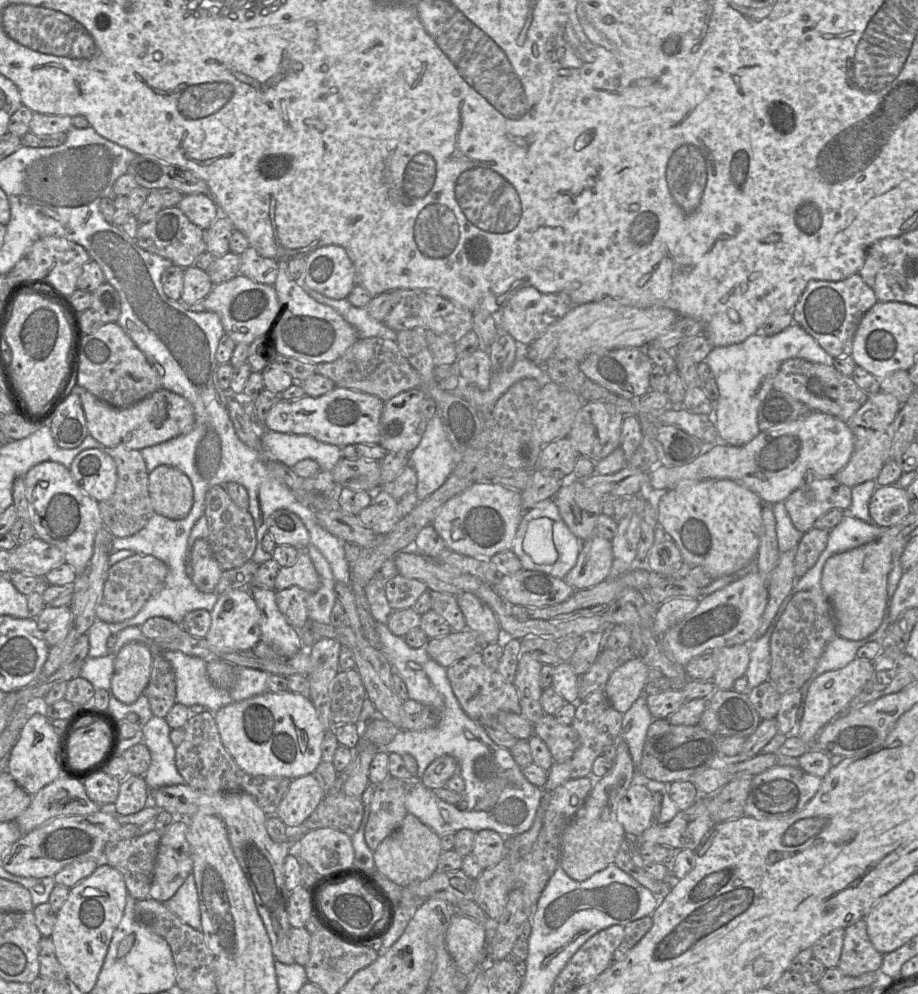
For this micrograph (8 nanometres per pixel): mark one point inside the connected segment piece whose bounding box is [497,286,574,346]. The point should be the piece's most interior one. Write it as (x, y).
(528, 313)

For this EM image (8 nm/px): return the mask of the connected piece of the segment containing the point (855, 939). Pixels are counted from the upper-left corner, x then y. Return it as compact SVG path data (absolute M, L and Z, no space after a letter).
M865 919L845 928L843 948L838 965L839 970L852 977L868 972L877 972L882 965L883 954L871 943Z

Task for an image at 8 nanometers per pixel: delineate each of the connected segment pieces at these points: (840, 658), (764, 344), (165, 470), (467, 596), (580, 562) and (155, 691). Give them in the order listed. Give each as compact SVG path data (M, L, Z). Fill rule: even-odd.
M887 613L883 619L880 627L868 637L862 640L847 640L836 635L825 647L825 650L819 659L816 668L812 676L804 683L804 685L799 689L801 692L801 702L799 709L797 711L796 722L792 730L787 734L787 738L791 736L796 736L799 730L799 724L804 714L805 709L805 698L807 693L807 688L811 686L813 681L821 674L837 670L845 667L852 660L856 658L857 650L869 642L882 643L883 638L886 635L888 626L890 625L890 618Z
M796 323L773 336L756 333L741 343L713 348L703 361L709 366L719 390L715 413L721 442L742 446L760 433L759 406L773 389L773 381L780 365L791 358L801 358L828 366L833 365L835 359Z
M160 465L149 473L148 490L154 513L169 519L184 519L193 505L190 479L179 469Z
M470 592L457 596L466 627L474 631L483 645L496 643L500 637L500 625L492 609Z
M594 533L583 542L577 562L564 580L575 590L589 588L608 578L612 563L611 540Z
M160 652L153 653L150 679L143 694L156 717L165 718L176 703L175 672Z

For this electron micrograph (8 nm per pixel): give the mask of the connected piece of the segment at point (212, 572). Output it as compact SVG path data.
M197 539L191 553L192 575L194 585L204 593L214 592L221 575L222 568L214 557L207 539Z

